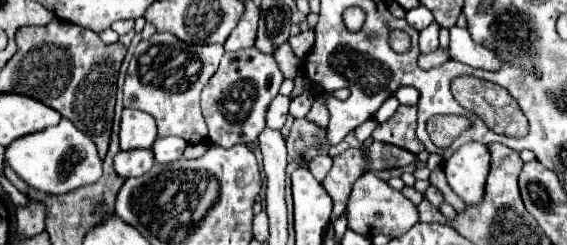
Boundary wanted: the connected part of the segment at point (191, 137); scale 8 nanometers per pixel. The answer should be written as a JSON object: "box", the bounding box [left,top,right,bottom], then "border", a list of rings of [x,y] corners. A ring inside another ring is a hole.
{"box":[123,33,223,143],"border":[[[155,33],[135,49],[123,87],[123,105],[153,115],[159,137],[177,135],[187,143],[205,143],[207,125],[201,115],[199,95],[217,71],[223,53],[221,45],[187,45],[171,33]]]}

